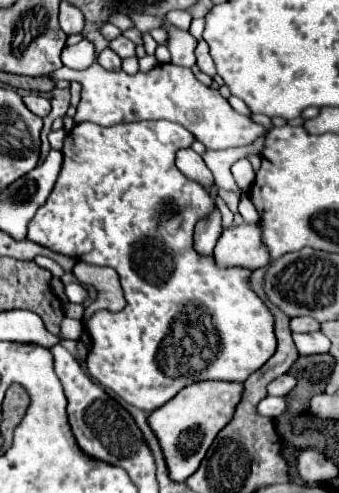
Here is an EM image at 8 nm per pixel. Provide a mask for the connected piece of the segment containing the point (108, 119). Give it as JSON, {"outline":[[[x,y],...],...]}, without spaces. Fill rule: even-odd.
{"outline":[[[97,62],[91,64],[87,70],[71,70],[71,68],[59,68],[53,74],[49,74],[51,80],[77,80],[83,90],[81,90],[81,102],[77,106],[77,114],[75,114],[75,122],[93,122],[93,124],[101,124],[101,126],[113,126],[119,122],[141,122],[141,120],[171,120],[181,124],[183,128],[187,128],[207,150],[223,150],[223,148],[235,148],[235,146],[245,146],[255,142],[259,136],[265,134],[265,128],[257,122],[253,122],[247,116],[237,114],[229,102],[219,94],[217,88],[205,86],[201,84],[189,68],[183,66],[175,66],[175,64],[157,64],[153,70],[149,72],[137,72],[137,74],[127,74],[123,70],[119,72],[109,72],[105,68],[101,68]]]}

